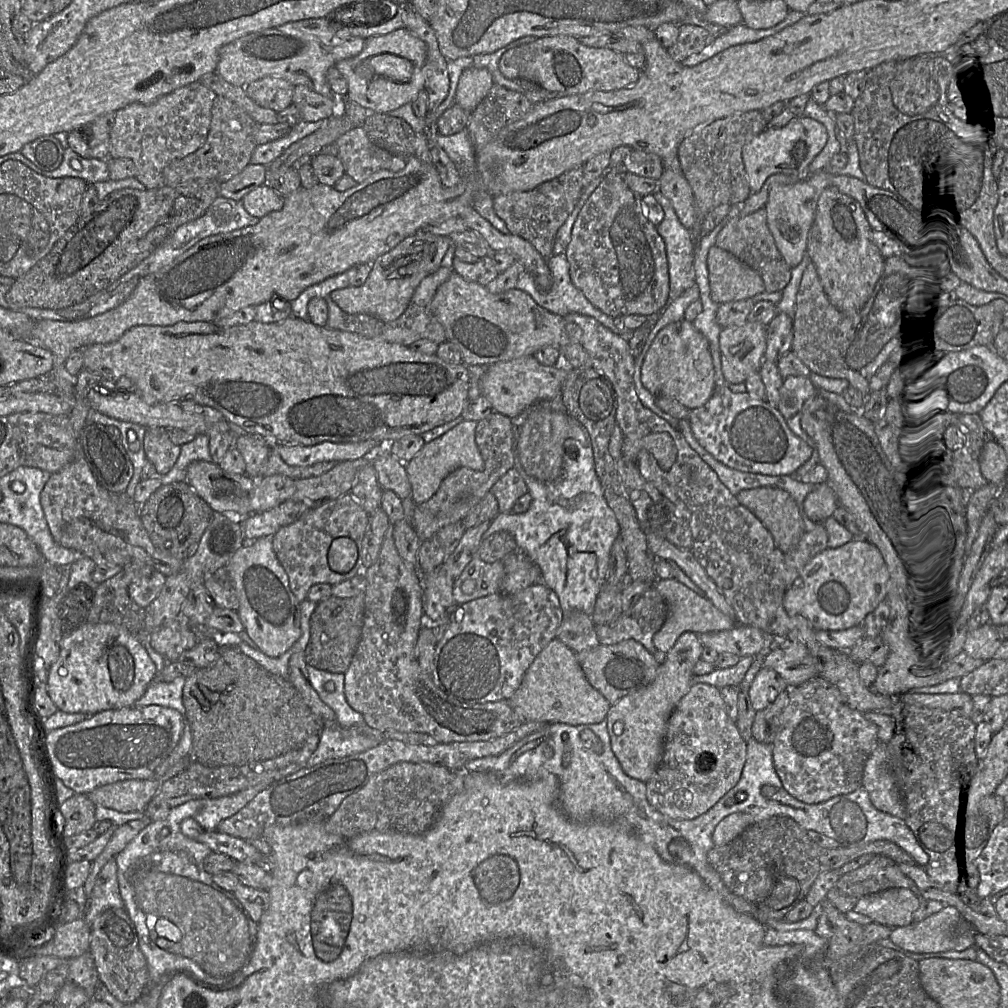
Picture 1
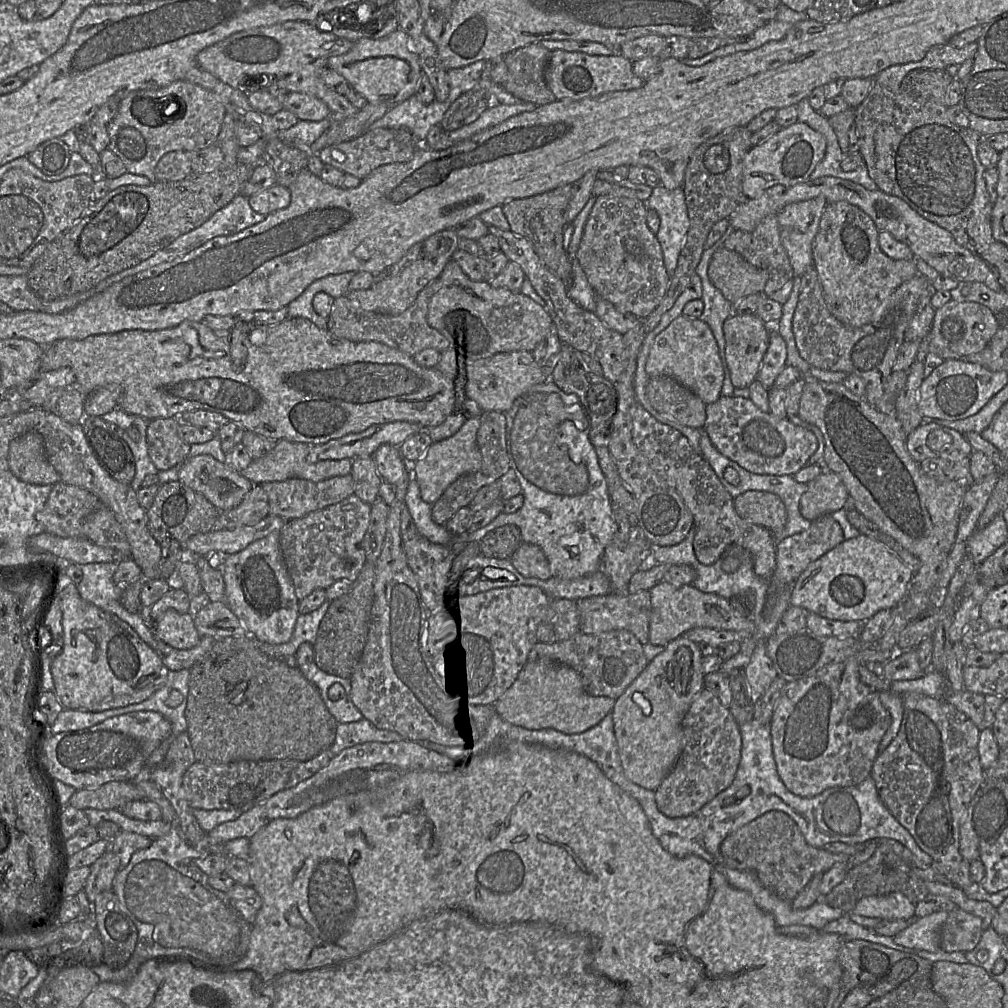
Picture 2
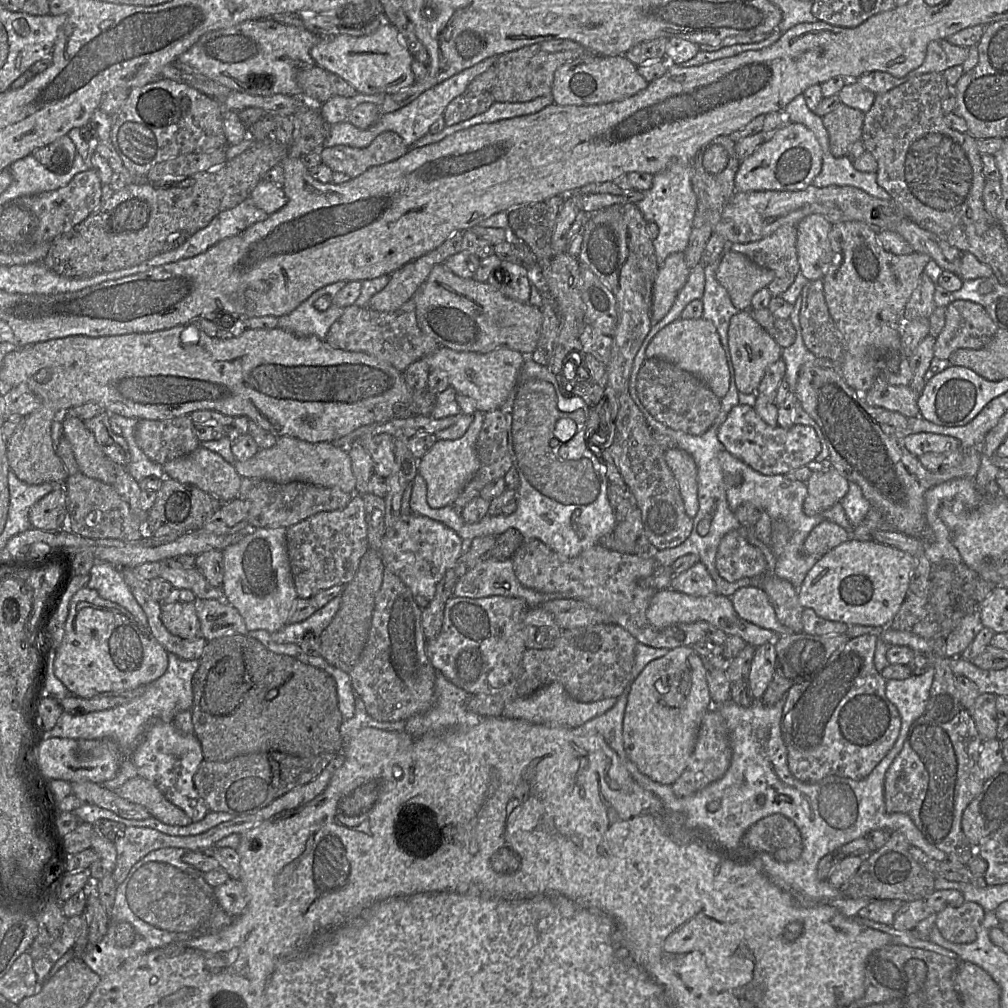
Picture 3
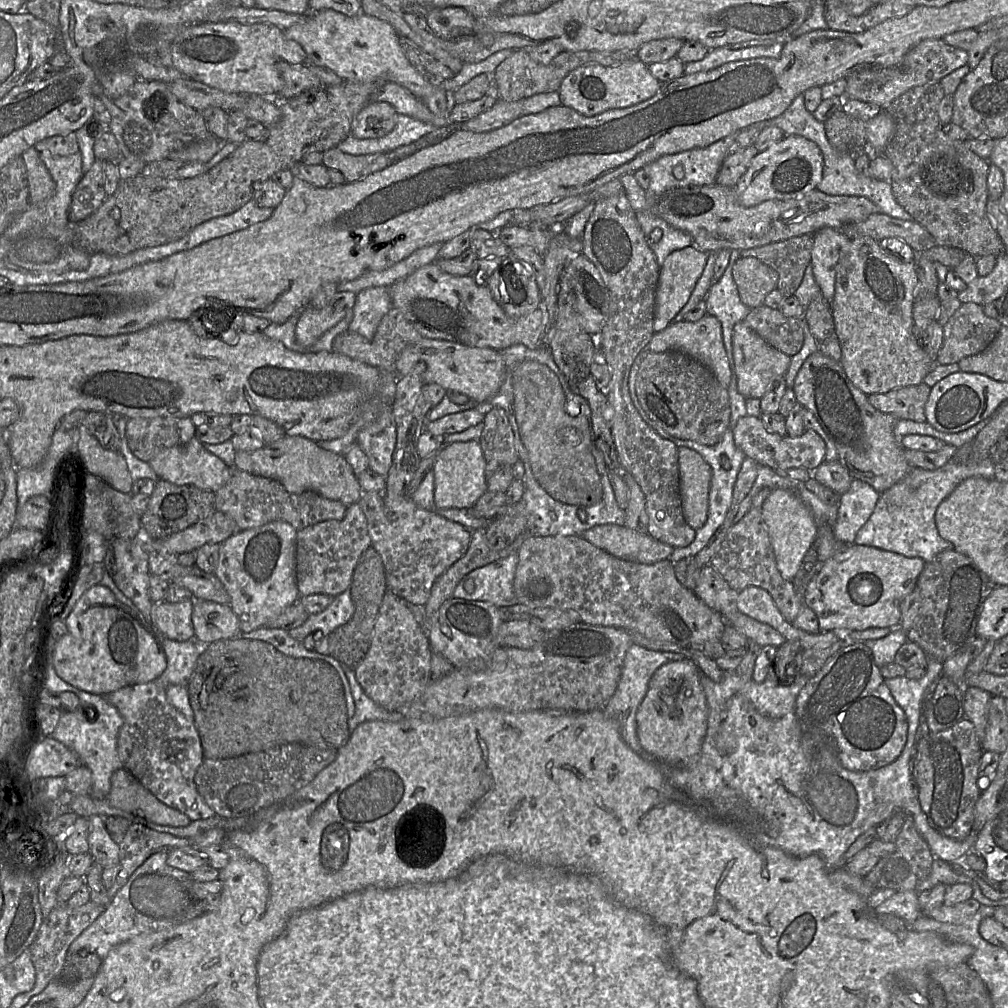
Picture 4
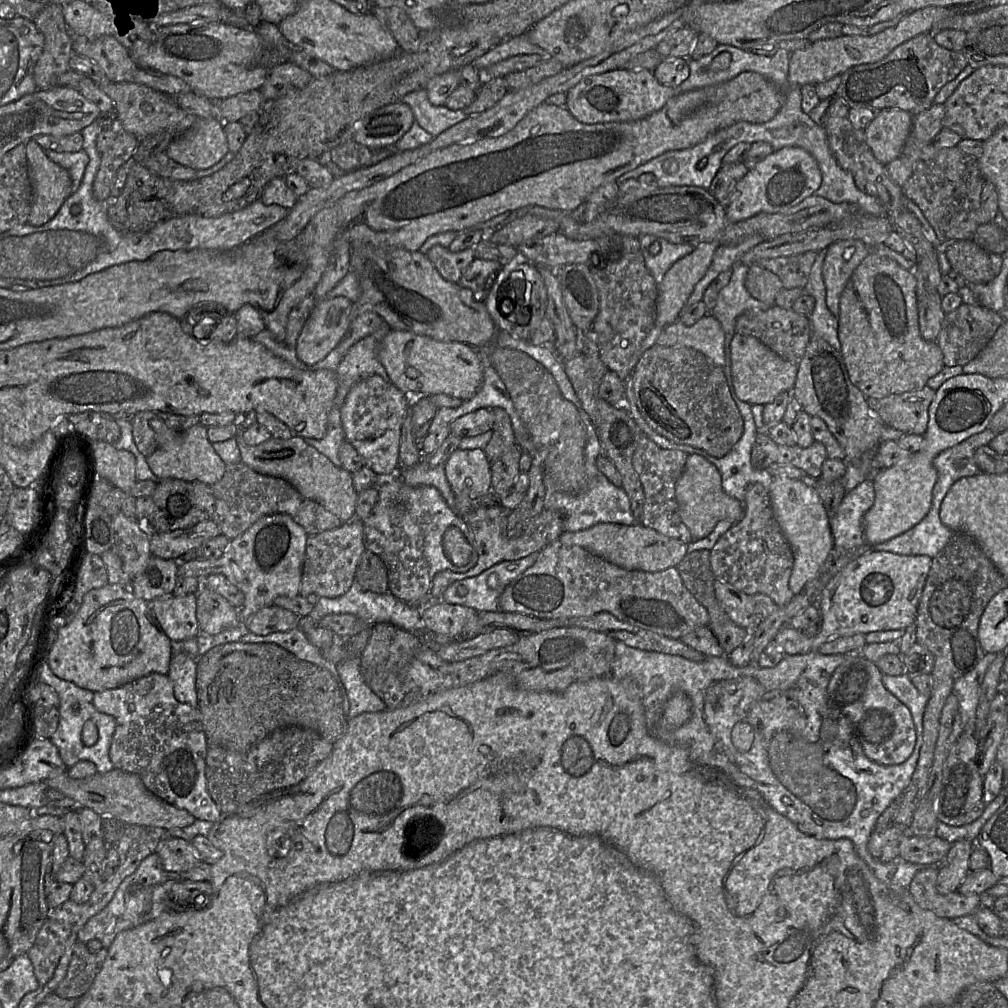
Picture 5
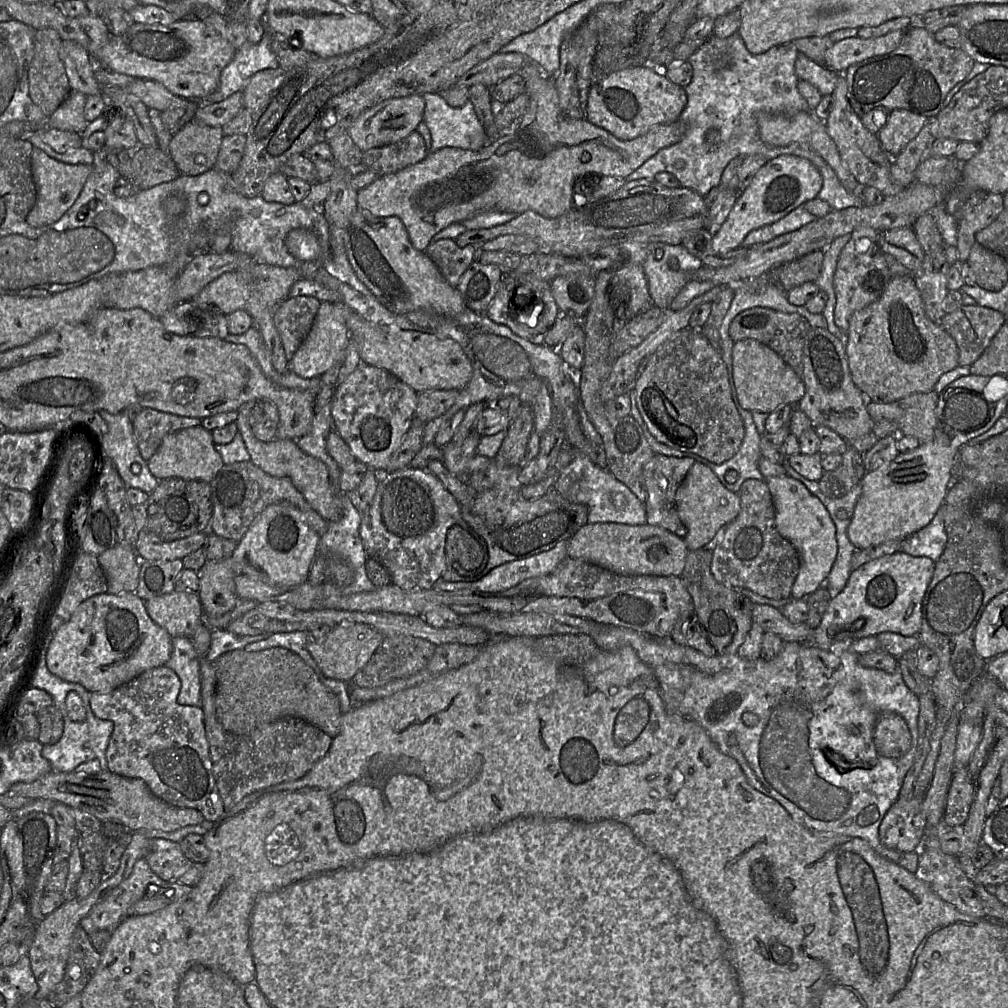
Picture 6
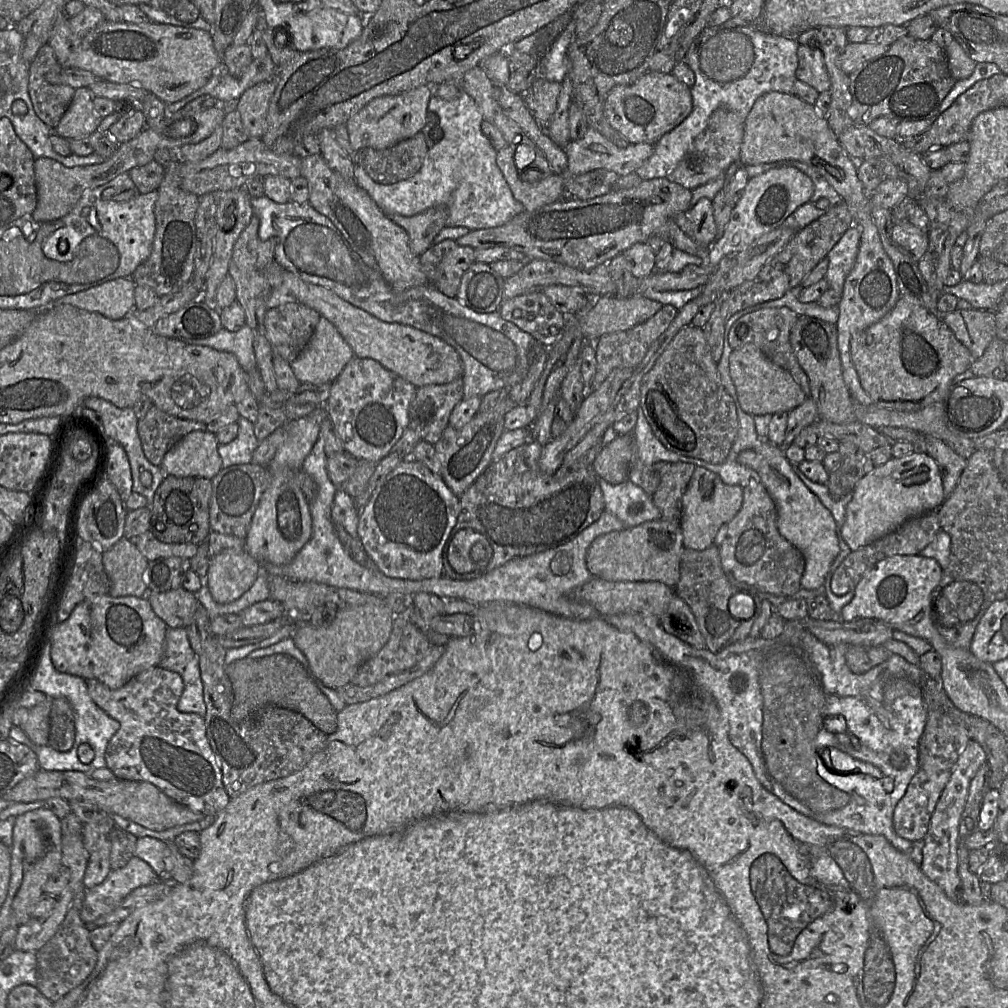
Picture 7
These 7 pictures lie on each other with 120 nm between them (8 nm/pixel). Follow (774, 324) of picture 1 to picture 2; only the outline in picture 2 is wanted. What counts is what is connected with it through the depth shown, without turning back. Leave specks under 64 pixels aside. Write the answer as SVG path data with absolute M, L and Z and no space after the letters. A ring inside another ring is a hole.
M771 329L769 346L763 357L757 380L766 388L775 386L775 381L787 365L787 345L782 336Z

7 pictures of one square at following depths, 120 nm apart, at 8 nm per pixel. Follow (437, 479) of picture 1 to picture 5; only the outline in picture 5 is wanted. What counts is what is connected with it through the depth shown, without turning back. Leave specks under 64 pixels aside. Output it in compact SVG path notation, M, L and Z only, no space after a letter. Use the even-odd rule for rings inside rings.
M481 449L454 451L444 463L455 495L479 497L491 492L491 463Z

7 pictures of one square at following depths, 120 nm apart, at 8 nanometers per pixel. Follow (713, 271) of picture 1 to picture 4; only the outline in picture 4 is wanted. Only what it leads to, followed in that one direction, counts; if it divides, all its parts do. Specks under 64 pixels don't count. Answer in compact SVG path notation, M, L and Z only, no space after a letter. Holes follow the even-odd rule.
M739 257L732 268L739 297L750 309L763 305L765 297L776 289L778 273L754 257Z

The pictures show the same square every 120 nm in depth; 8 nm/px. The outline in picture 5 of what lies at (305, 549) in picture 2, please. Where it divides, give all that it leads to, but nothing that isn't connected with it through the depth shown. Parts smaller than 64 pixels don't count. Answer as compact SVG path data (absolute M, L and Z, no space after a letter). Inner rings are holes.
M355 517L335 529L309 535L300 584L300 595L317 599L336 598L344 595L356 578L356 570L363 553L363 521Z

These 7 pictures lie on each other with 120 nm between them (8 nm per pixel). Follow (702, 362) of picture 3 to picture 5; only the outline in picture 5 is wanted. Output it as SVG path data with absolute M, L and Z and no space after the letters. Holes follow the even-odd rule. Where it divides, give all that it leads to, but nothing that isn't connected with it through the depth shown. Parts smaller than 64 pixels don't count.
M706 314L692 326L686 326L678 320L666 326L659 335L656 345L692 348L723 368L725 366L724 340L725 334L720 322L711 314Z

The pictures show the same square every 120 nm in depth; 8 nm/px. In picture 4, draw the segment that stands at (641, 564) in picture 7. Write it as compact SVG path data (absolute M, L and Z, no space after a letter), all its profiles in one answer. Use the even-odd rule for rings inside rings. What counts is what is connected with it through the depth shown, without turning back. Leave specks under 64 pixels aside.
M615 524L596 525L584 531L581 537L612 556L641 564L667 560L674 550L646 532Z

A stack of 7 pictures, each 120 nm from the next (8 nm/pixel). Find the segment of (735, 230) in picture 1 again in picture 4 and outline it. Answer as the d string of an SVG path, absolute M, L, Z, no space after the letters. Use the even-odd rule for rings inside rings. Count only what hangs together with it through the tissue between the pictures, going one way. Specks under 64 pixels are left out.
M803 234L756 248L742 249L740 250L740 254L742 257L757 258L765 265L774 269L779 277L776 289L786 298L793 296L797 288L800 286L805 269L811 262L812 247L812 235Z

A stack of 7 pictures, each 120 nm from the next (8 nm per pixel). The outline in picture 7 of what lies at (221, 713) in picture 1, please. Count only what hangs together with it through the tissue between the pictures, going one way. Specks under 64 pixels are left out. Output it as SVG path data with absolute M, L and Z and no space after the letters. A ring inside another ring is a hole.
M274 653L267 657L248 655L227 664L225 672L233 690L233 719L242 720L263 706L274 705L300 713L327 736L336 731L338 712L295 657L285 653Z

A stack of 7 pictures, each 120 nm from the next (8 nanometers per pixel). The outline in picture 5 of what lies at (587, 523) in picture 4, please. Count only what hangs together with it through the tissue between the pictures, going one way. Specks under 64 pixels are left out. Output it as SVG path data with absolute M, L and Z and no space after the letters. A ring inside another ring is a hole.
M498 330L488 343L473 347L483 369L483 383L479 391L456 408L438 408L428 433L433 433L443 425L481 408L500 407L510 416L516 445L532 458L537 450L541 456L543 483L545 486L544 508L564 512L564 532L586 530L598 523L618 523L623 525L641 524L634 518L630 500L622 487L612 484L596 465L597 457L603 453L597 429L584 411L563 367L563 361L554 351L553 345L536 346L527 340L516 338L508 332Z

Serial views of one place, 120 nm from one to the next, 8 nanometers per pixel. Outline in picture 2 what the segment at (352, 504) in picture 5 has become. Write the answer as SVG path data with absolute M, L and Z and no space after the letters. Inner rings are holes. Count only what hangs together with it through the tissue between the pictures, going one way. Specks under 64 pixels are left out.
M278 440L275 447L264 457L253 460L239 473L249 479L253 484L262 484L275 481L283 481L289 478L301 478L318 482L335 476L344 476L351 473L352 459L322 460L315 463L307 461L307 455L311 446L319 444L307 444L288 440Z

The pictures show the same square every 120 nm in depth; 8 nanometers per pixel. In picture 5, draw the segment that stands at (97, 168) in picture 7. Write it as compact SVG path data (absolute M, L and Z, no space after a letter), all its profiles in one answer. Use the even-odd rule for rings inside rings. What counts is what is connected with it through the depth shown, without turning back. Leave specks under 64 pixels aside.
M33 139L24 144L32 185L32 206L27 223L38 227L50 221L72 194L72 180L69 172L51 161Z

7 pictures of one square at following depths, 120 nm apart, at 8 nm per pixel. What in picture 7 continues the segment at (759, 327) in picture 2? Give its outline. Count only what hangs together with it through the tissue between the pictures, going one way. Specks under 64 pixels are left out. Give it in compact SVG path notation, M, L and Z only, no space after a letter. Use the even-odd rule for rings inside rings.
M754 344L733 349L729 357L730 375L742 410L752 416L790 412L801 405L807 396L785 369L769 360Z

